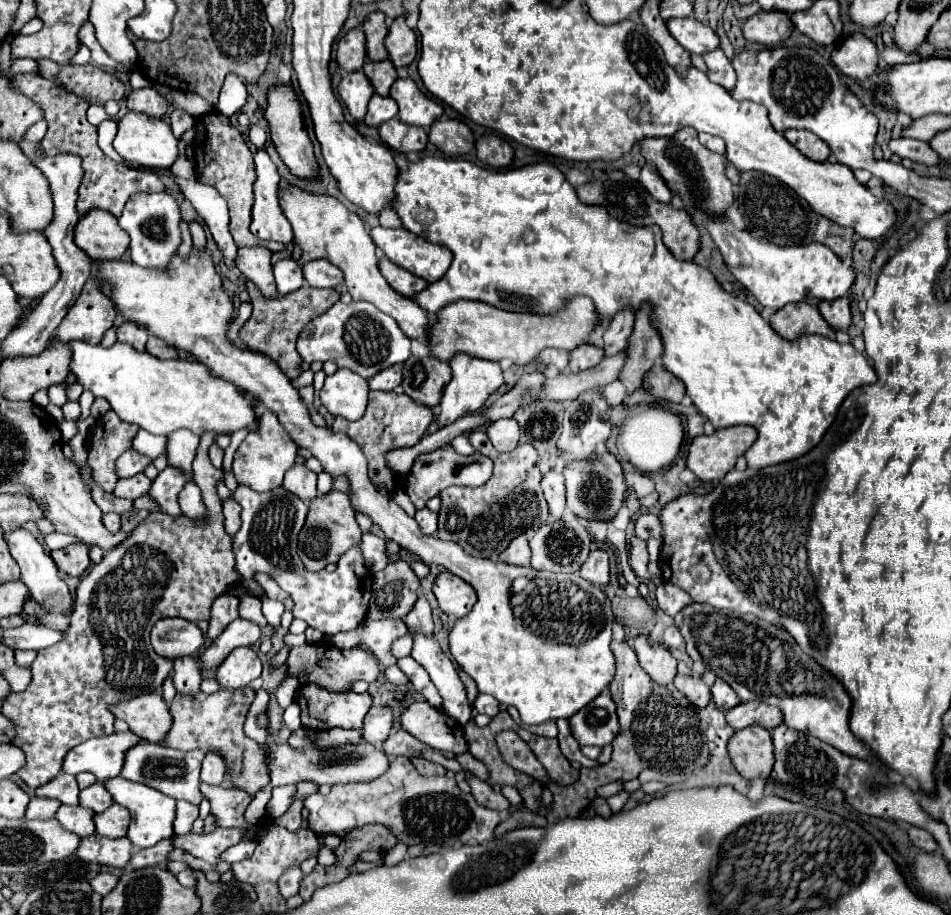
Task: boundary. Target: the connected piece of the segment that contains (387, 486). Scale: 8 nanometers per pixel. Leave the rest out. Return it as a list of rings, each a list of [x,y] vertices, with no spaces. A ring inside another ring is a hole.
[[[394,390],[392,392],[370,392],[366,414],[356,422],[336,418],[332,424],[332,430],[346,434],[364,450],[364,454],[368,458],[370,482],[378,488],[378,492],[392,498],[396,492],[394,488],[398,486],[398,476],[388,468],[386,452],[404,448],[404,446],[414,446],[426,434],[432,420],[434,420],[432,410],[428,406],[412,402],[412,398],[408,398],[404,392],[394,392]]]

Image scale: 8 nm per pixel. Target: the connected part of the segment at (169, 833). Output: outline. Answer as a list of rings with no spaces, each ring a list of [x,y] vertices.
[[[116,776],[112,780],[106,780],[104,782],[104,788],[112,794],[114,802],[118,802],[120,806],[128,808],[130,810],[130,816],[132,816],[132,824],[128,828],[128,840],[132,842],[134,850],[140,850],[140,848],[150,848],[154,844],[158,844],[160,840],[166,840],[166,838],[172,838],[174,836],[174,830],[172,830],[172,822],[174,822],[174,810],[176,810],[176,800],[154,790],[154,788],[148,788],[140,782],[132,782],[132,780],[126,780],[122,776]]]

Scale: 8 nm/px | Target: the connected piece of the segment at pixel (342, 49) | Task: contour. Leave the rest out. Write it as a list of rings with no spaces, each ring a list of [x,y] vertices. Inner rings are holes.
[[[354,28],[340,38],[336,60],[338,60],[340,68],[344,68],[348,72],[362,68],[362,64],[366,60],[366,36],[364,36],[362,28]]]

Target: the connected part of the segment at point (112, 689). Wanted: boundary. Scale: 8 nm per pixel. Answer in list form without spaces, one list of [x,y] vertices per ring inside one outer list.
[[[204,434],[194,458],[194,480],[202,490],[204,504],[208,508],[208,524],[196,524],[192,520],[168,518],[168,514],[150,514],[132,534],[114,550],[110,550],[100,564],[90,568],[90,574],[82,578],[76,590],[76,606],[70,616],[70,626],[66,638],[56,646],[38,650],[38,656],[32,664],[32,682],[24,692],[10,692],[4,700],[2,712],[16,724],[14,746],[22,748],[26,754],[26,766],[18,772],[18,778],[28,784],[28,788],[38,788],[62,772],[62,760],[68,750],[86,742],[90,738],[100,738],[114,732],[115,716],[110,714],[108,706],[114,700],[128,700],[138,694],[160,692],[162,682],[168,676],[166,658],[160,658],[150,646],[150,630],[156,620],[166,616],[180,616],[192,622],[210,620],[212,602],[234,586],[240,578],[234,570],[232,558],[232,538],[224,532],[222,500],[216,492],[216,482],[224,478],[220,470],[210,464],[208,448],[214,442],[214,434]]]

